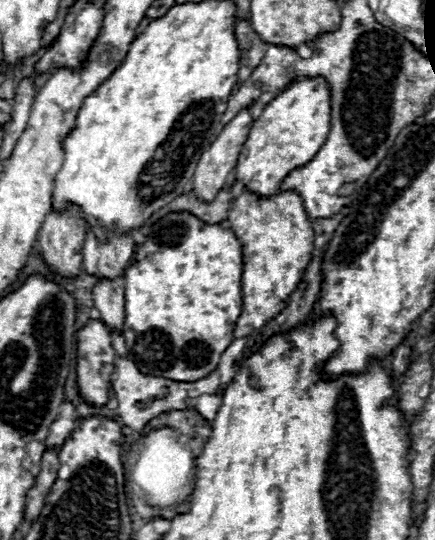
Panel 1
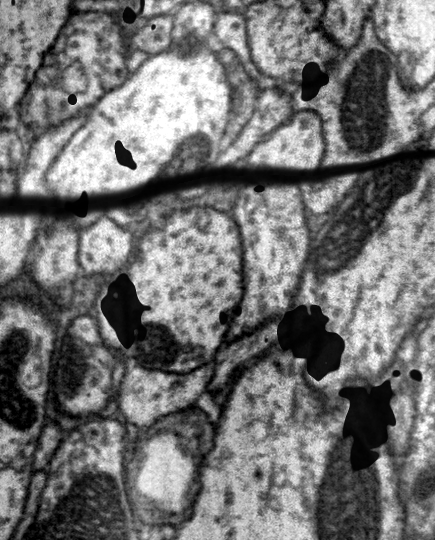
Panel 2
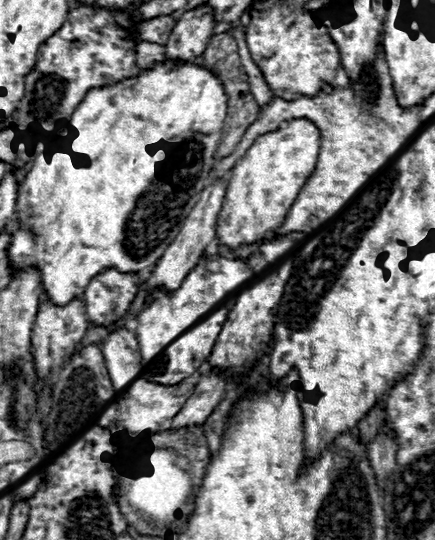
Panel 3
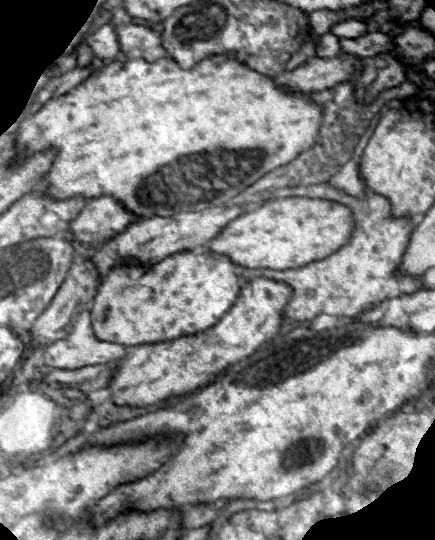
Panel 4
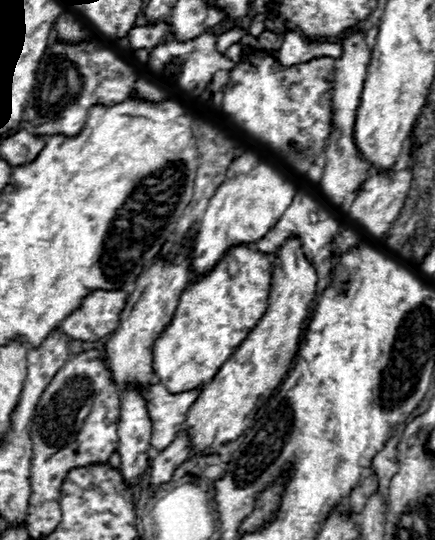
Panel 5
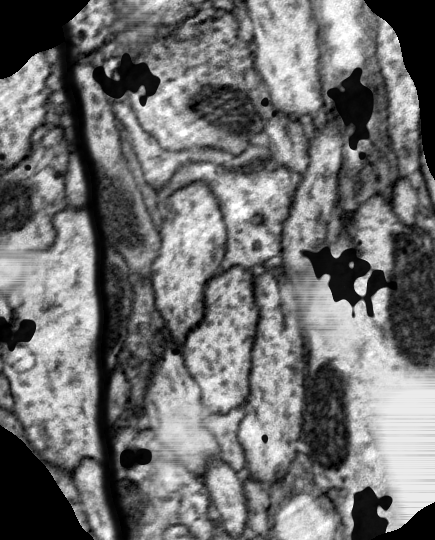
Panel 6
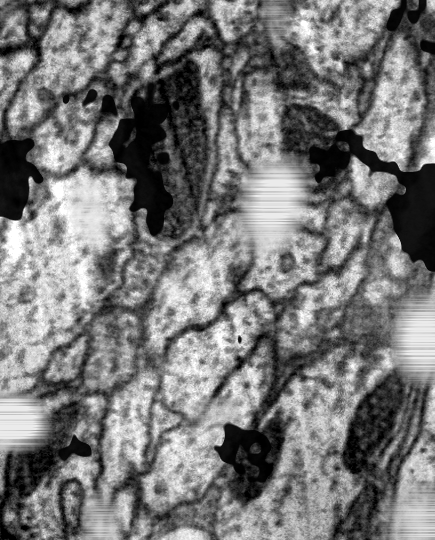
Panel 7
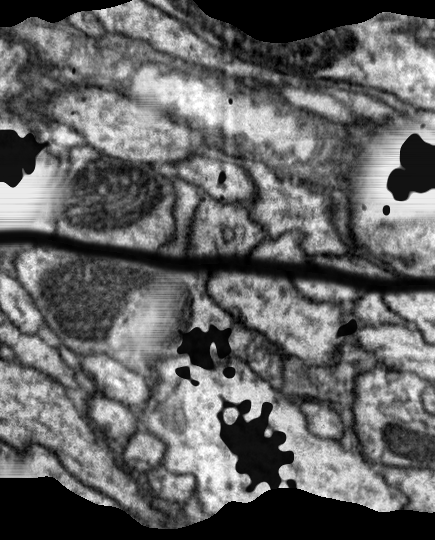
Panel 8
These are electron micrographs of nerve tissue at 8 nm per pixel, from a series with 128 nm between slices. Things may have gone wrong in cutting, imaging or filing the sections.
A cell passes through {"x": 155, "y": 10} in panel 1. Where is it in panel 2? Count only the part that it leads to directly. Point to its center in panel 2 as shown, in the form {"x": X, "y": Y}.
{"x": 157, "y": 35}

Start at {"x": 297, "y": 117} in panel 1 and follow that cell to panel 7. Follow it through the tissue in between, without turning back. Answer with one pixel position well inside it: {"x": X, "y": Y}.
{"x": 202, "y": 274}

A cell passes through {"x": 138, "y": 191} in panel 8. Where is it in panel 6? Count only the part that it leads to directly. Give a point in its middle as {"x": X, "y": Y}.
{"x": 191, "y": 89}

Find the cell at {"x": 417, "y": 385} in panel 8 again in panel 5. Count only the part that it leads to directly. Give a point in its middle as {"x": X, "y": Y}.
{"x": 76, "y": 423}

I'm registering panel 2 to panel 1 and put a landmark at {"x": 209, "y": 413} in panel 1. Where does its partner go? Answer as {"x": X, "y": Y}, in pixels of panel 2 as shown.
{"x": 208, "y": 400}

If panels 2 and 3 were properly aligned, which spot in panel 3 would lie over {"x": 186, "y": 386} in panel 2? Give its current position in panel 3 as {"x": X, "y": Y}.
{"x": 179, "y": 390}

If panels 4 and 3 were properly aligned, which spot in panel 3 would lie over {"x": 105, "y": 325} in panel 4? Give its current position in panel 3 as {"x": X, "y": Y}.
{"x": 161, "y": 377}

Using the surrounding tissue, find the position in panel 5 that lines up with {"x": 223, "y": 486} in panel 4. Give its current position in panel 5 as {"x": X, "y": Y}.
{"x": 373, "y": 418}

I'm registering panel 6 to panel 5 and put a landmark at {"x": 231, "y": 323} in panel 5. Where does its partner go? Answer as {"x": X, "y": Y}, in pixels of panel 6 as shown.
{"x": 230, "y": 333}

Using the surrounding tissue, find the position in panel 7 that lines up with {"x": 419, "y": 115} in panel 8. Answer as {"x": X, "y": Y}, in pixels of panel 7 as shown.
{"x": 390, "y": 470}

